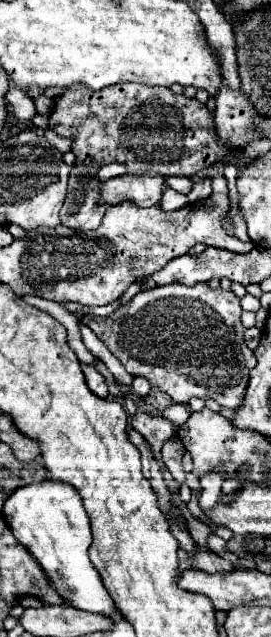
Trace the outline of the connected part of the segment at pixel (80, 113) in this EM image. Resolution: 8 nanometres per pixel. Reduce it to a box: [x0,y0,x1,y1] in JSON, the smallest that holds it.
[50,83,236,175]

